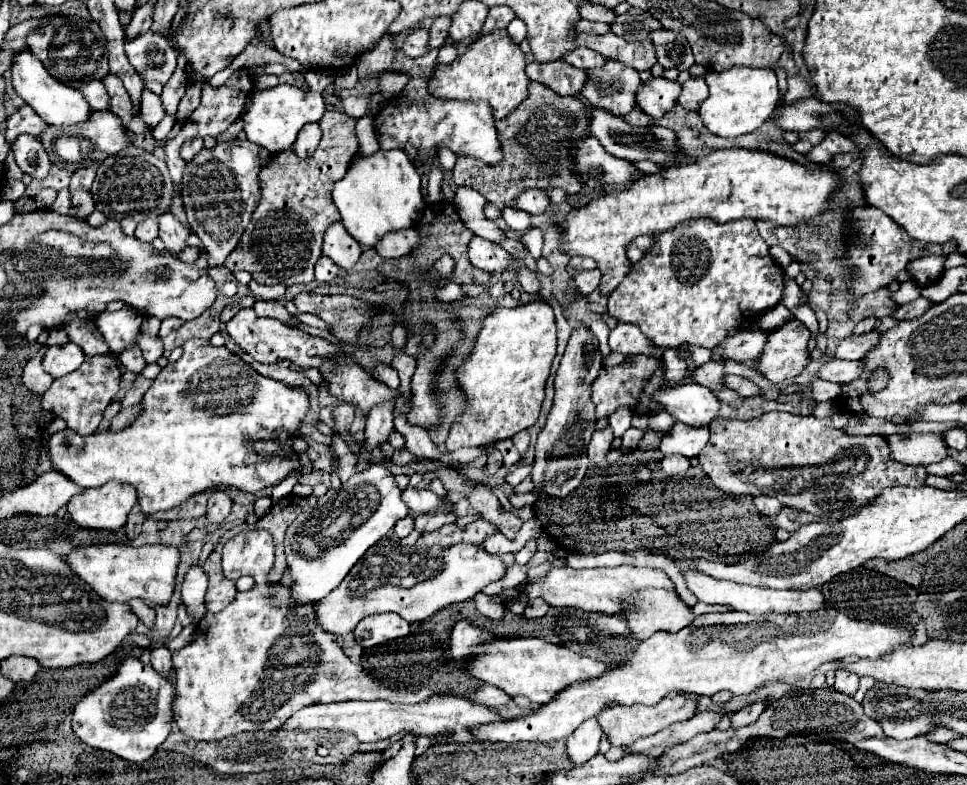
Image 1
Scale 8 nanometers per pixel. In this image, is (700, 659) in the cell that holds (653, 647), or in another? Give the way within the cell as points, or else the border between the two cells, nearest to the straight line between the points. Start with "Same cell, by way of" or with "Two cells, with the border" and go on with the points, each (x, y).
Same cell, by way of (677, 653)

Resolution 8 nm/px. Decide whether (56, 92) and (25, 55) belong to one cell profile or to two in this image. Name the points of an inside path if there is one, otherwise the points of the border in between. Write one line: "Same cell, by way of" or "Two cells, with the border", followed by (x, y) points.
Same cell, by way of (47, 94)

